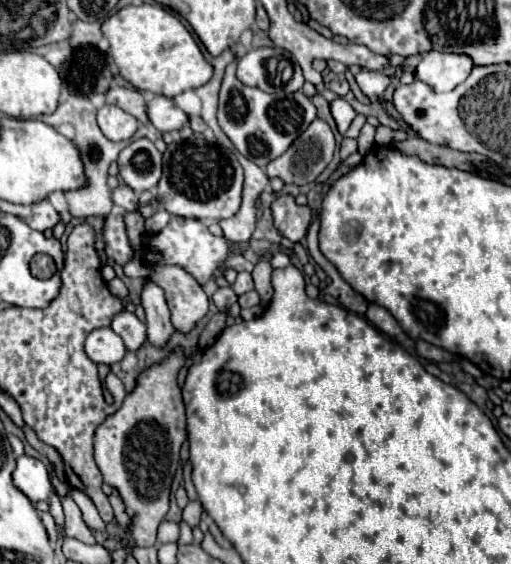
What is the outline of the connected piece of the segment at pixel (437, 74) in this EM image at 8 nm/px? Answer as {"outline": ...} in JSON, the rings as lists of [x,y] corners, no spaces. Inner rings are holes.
{"outline":[[[427,52],[415,70],[415,78],[433,86],[437,92],[453,90],[461,84],[473,70],[471,58],[467,54],[447,54],[447,52]]]}

